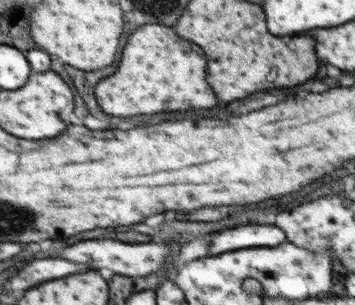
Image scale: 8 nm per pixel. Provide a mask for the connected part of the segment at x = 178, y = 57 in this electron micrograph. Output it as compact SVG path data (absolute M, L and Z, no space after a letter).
M143 25L129 37L123 47L121 63L109 79L101 79L95 87L99 107L107 115L149 115L159 111L187 111L187 109L211 109L217 107L217 95L207 85L207 63L203 51L181 39L171 27Z

